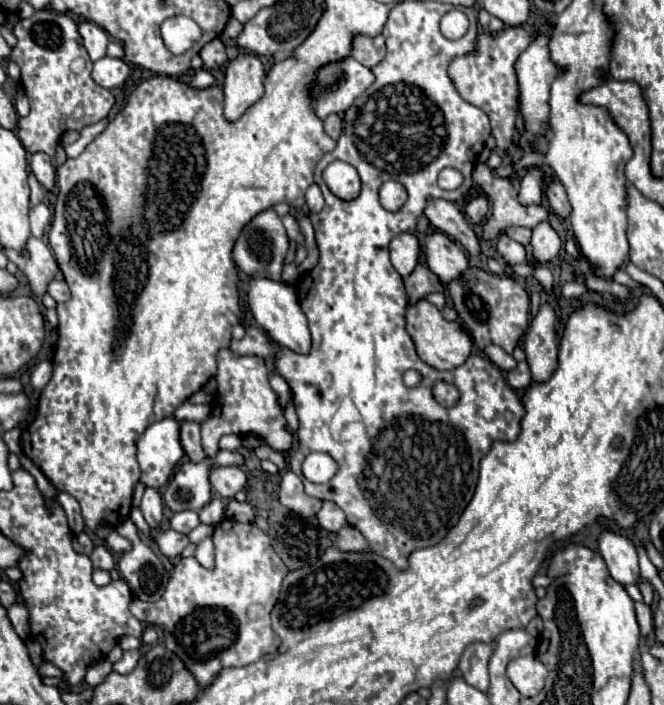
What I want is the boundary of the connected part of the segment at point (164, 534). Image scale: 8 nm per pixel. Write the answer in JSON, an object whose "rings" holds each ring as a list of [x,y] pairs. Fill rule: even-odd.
{"rings":[[[167,529],[167,531],[161,531],[159,535],[157,535],[157,547],[159,547],[159,551],[165,555],[165,557],[179,557],[181,555],[181,551],[189,545],[189,539],[187,539],[187,535],[183,535],[183,533],[177,533],[177,531],[173,531],[173,529]]]}

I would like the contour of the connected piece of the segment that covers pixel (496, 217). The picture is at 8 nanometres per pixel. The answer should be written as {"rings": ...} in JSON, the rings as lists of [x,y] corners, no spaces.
{"rings":[[[479,163],[472,173],[473,181],[485,191],[485,195],[489,197],[491,205],[493,205],[493,215],[485,221],[483,225],[483,237],[485,239],[493,239],[499,235],[499,231],[503,231],[509,225],[521,225],[527,229],[535,229],[537,223],[541,221],[549,221],[549,209],[545,205],[521,205],[517,199],[519,193],[519,179],[517,177],[497,177],[491,173],[491,169],[485,163]]]}

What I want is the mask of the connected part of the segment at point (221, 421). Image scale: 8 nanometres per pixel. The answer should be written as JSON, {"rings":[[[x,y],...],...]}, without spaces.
{"rings":[[[221,349],[217,353],[217,405],[211,409],[211,419],[201,423],[201,441],[207,455],[215,455],[219,449],[219,439],[227,433],[235,435],[259,435],[267,439],[269,447],[285,453],[293,435],[287,429],[283,411],[277,405],[277,395],[269,385],[269,369],[263,357],[257,355],[233,355],[231,349]]]}

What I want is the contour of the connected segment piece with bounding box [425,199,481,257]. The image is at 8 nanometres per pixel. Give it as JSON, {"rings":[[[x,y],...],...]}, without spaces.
{"rings":[[[431,199],[427,203],[425,215],[429,219],[429,223],[443,231],[445,235],[449,235],[453,241],[457,241],[469,255],[473,257],[481,257],[481,245],[477,235],[473,233],[469,221],[465,221],[463,213],[455,209],[455,205],[451,201],[443,201],[443,199]]]}

